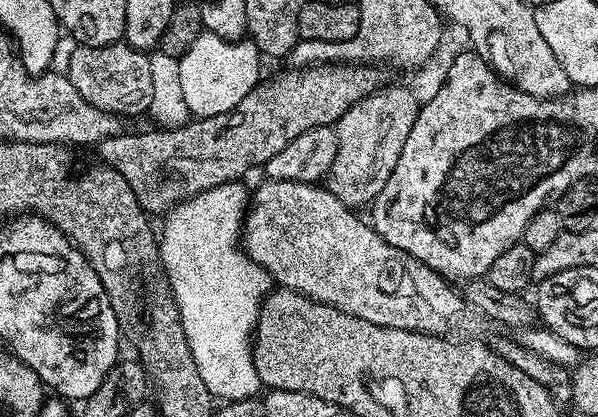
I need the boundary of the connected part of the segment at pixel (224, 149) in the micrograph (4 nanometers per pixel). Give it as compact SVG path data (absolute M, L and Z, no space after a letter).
M336 64L336 65L315 65L301 70L289 70L290 72L282 72L279 76L274 76L271 80L263 79L258 87L253 88L239 104L232 109L231 112L224 114L216 114L215 116L204 116L195 119L193 122L187 122L181 126L171 127L169 130L154 130L158 132L130 132L127 131L121 136L113 136L107 140L101 140L96 146L98 152L97 159L105 164L107 168L114 168L126 179L128 186L132 186L132 194L136 194L136 198L140 202L142 211L147 214L159 212L165 214L170 209L175 208L178 204L183 204L188 198L192 198L201 192L212 190L221 184L233 184L243 179L245 172L250 172L253 168L261 169L268 162L268 158L272 158L272 154L280 154L280 150L284 150L284 146L288 146L288 142L292 142L292 138L296 138L300 134L304 134L304 130L312 130L313 128L328 128L337 125L338 119L342 117L346 111L352 106L356 106L356 102L360 102L364 98L368 98L374 92L379 91L383 87L382 76L377 67L353 64Z

